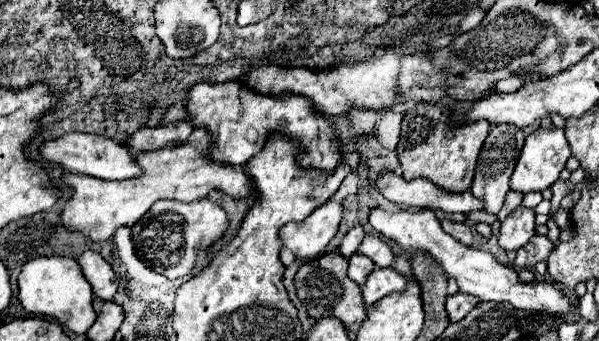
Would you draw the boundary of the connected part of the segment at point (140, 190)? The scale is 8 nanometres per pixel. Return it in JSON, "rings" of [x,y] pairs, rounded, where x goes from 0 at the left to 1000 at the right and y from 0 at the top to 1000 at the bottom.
{"rings":[[[341,378],[321,384],[311,419],[294,431],[274,431],[260,443],[237,443],[224,466],[237,496],[237,513],[207,525],[207,531],[170,531],[144,513],[110,507],[104,513],[104,537],[117,548],[117,584],[100,625],[100,654],[114,677],[134,677],[160,713],[180,707],[194,672],[220,666],[230,642],[254,607],[264,584],[294,584],[304,595],[317,595],[344,578],[354,554],[367,554],[391,584],[411,578],[417,566],[417,525],[411,519],[404,490],[387,490],[374,478],[357,478],[344,460],[344,437],[351,425],[351,396]]]}

